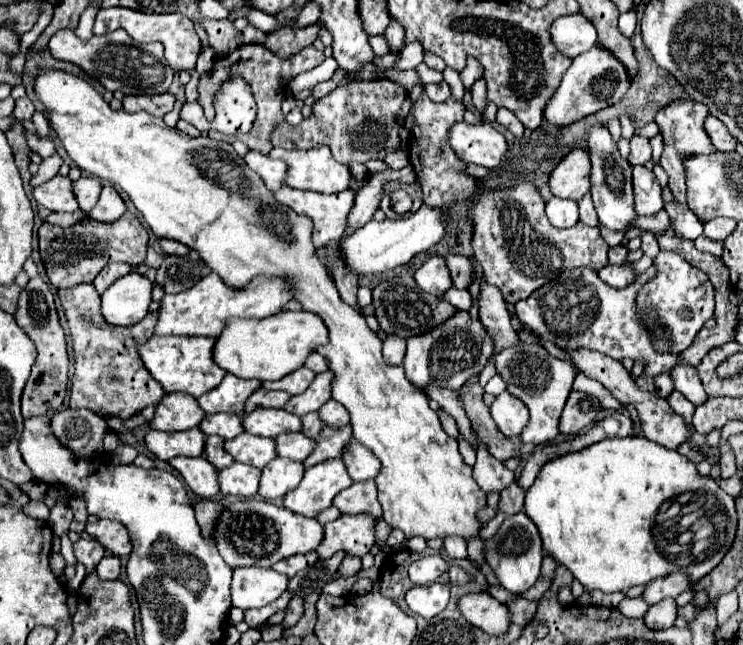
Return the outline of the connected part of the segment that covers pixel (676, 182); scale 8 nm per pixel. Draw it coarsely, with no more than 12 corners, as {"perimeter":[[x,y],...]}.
{"perimeter":[[672,100],[654,118],[664,136],[660,166],[686,200],[684,154],[716,150],[702,126],[706,104]]}

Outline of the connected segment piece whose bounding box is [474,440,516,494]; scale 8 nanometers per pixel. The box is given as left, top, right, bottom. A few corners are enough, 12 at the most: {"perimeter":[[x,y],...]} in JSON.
{"perimeter":[[478,440],[474,480],[488,494],[516,478]]}

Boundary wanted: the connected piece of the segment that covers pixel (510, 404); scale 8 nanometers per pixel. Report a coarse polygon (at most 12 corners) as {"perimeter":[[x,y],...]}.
{"perimeter":[[510,392],[496,396],[490,412],[500,432],[520,436],[530,418]]}

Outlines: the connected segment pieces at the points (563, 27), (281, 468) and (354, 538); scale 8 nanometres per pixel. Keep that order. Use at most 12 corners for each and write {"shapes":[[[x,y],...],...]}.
{"shapes":[[[580,12],[560,16],[550,28],[558,50],[570,58],[598,40]],[[274,458],[264,470],[258,494],[284,498],[304,476],[304,464]],[[344,514],[324,526],[316,552],[364,556],[376,542],[372,514]]]}

